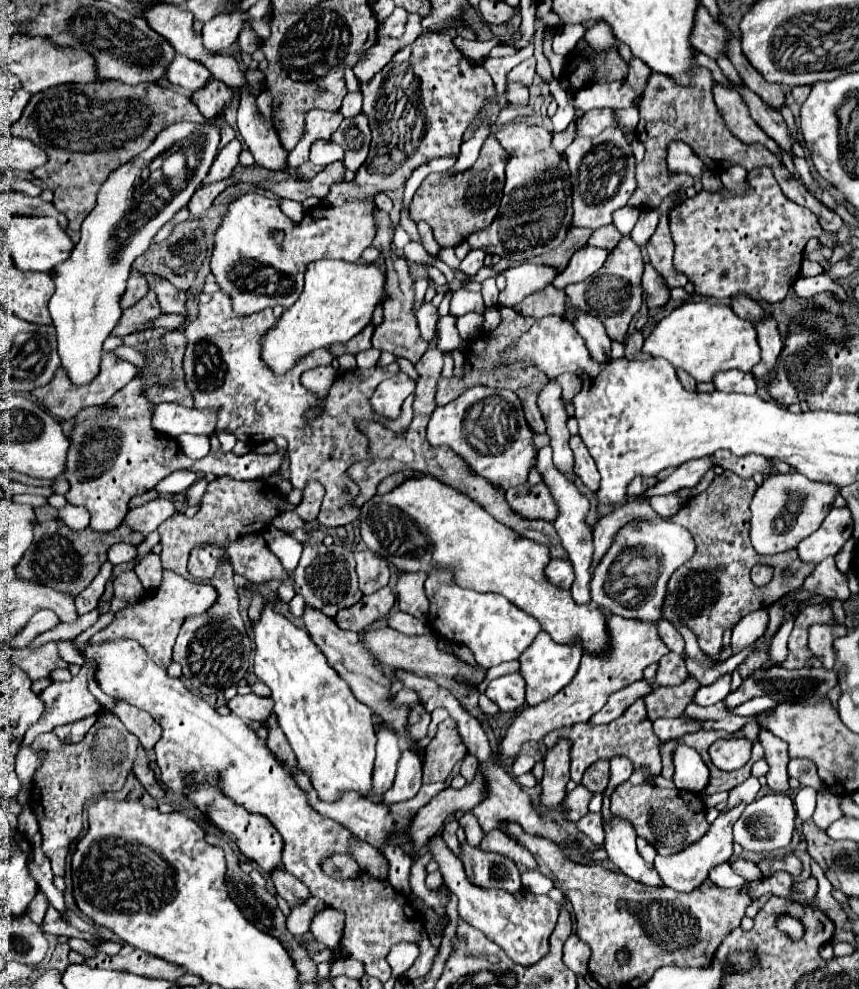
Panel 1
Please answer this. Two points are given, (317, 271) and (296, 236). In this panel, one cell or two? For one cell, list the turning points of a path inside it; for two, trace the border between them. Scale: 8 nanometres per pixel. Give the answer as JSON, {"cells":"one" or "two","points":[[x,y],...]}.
{"cells":"two","points":[[286,310],[293,306],[295,301],[301,296],[308,264],[323,259],[341,260],[349,263],[362,261]]}

